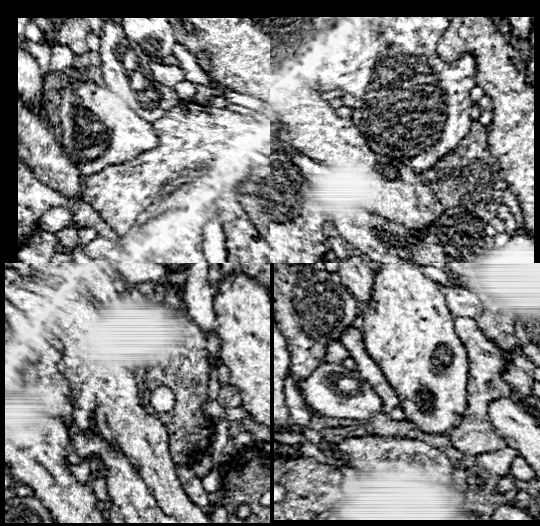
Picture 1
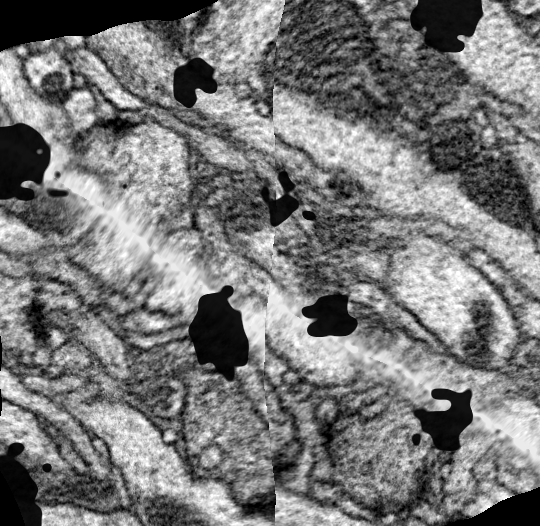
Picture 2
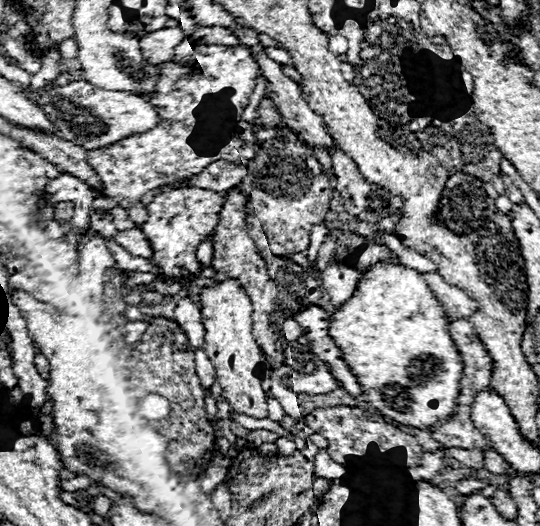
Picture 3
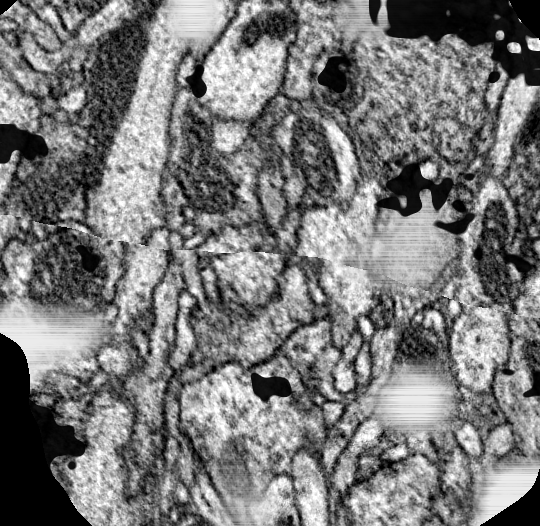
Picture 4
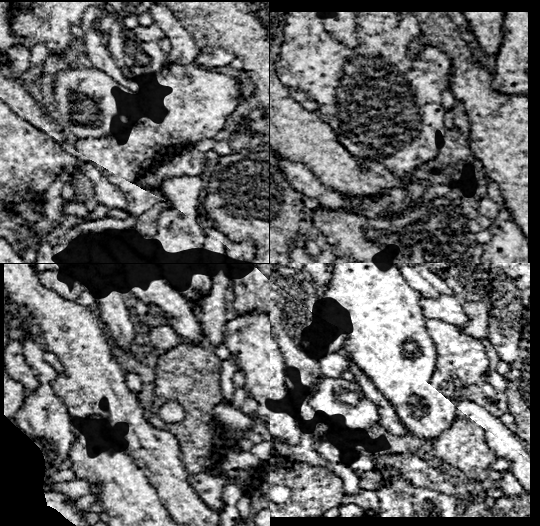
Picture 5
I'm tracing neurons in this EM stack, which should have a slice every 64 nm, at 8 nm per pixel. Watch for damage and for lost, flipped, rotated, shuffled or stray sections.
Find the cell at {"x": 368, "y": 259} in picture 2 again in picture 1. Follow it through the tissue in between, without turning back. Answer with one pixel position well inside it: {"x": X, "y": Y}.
{"x": 355, "y": 274}

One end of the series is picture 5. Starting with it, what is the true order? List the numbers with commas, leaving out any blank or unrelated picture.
5, 1, 3, 2, 4

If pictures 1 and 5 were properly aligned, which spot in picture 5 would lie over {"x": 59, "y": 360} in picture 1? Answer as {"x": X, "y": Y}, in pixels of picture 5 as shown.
{"x": 54, "y": 377}

